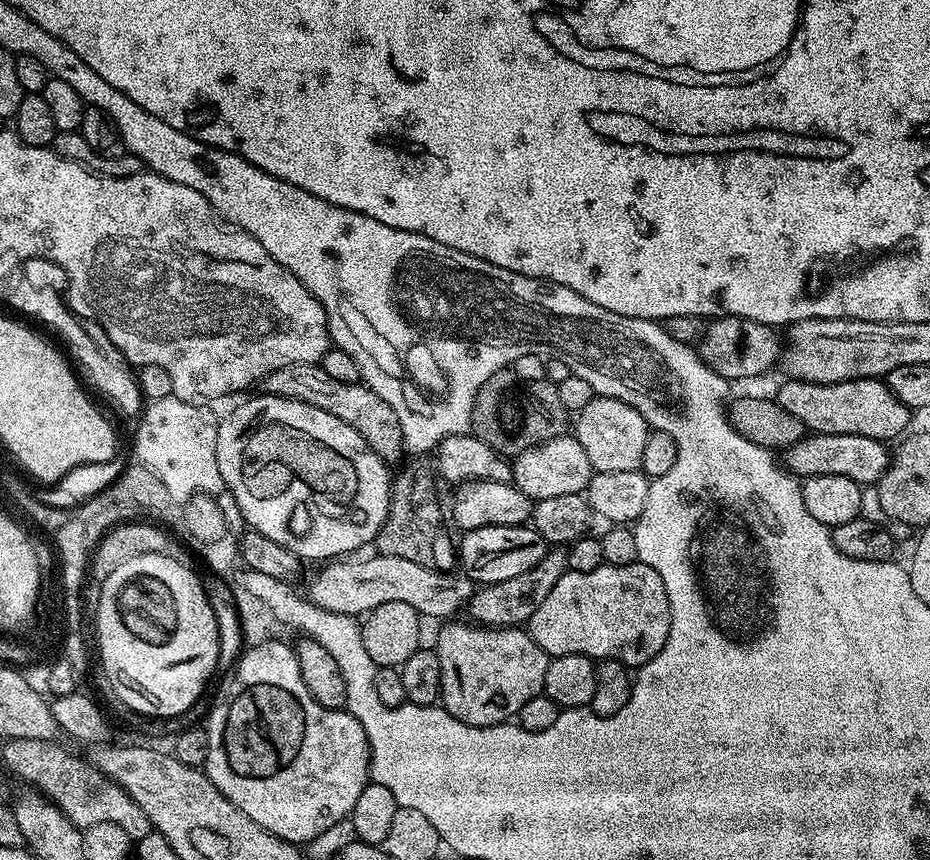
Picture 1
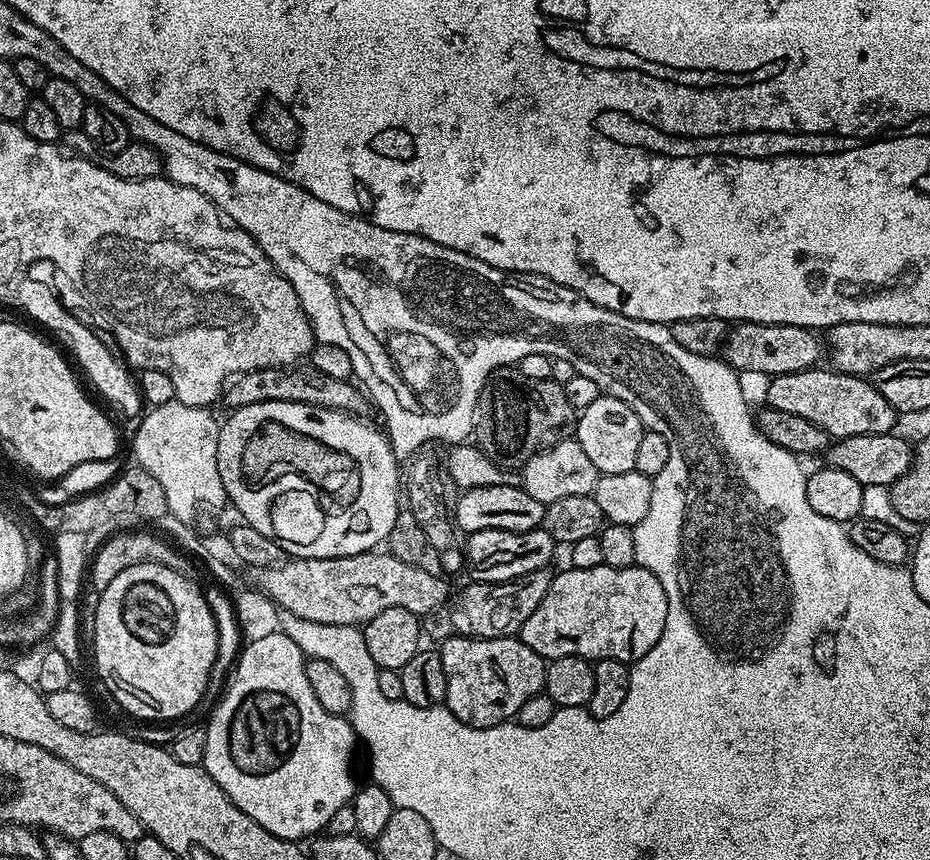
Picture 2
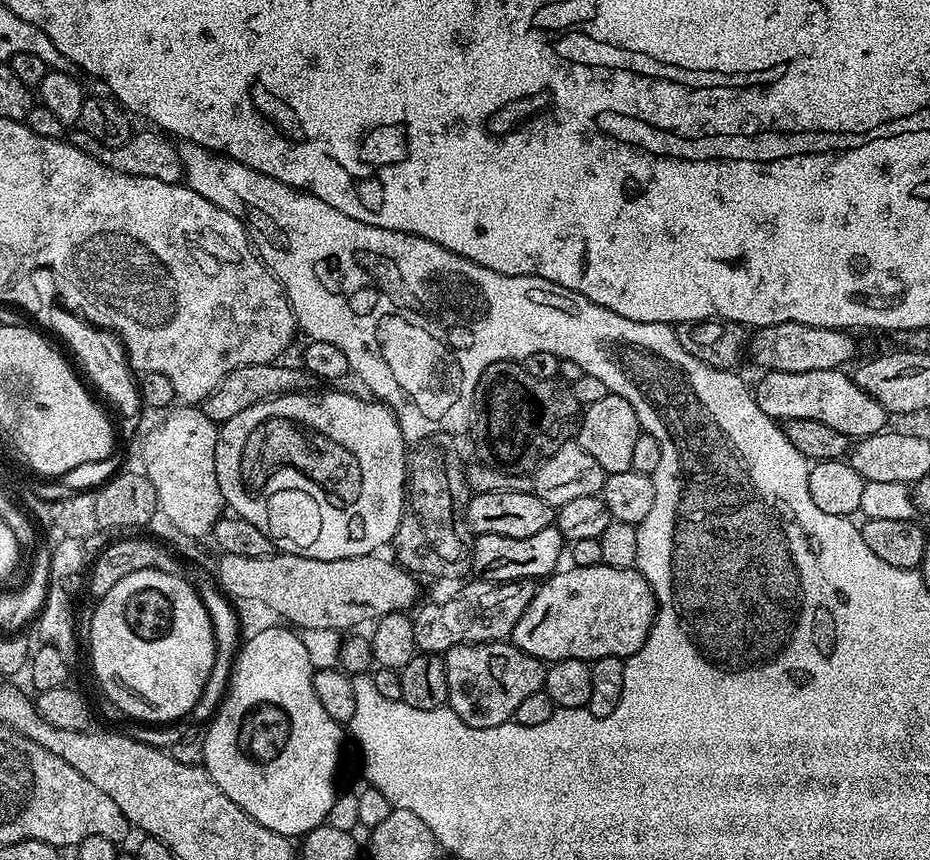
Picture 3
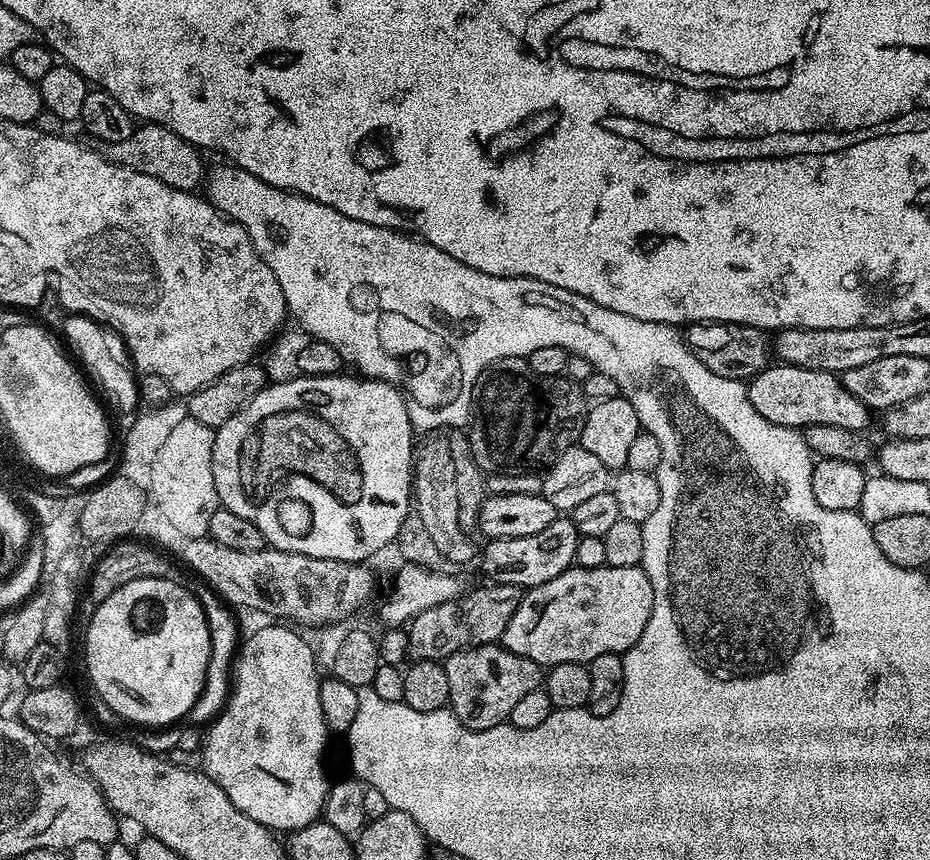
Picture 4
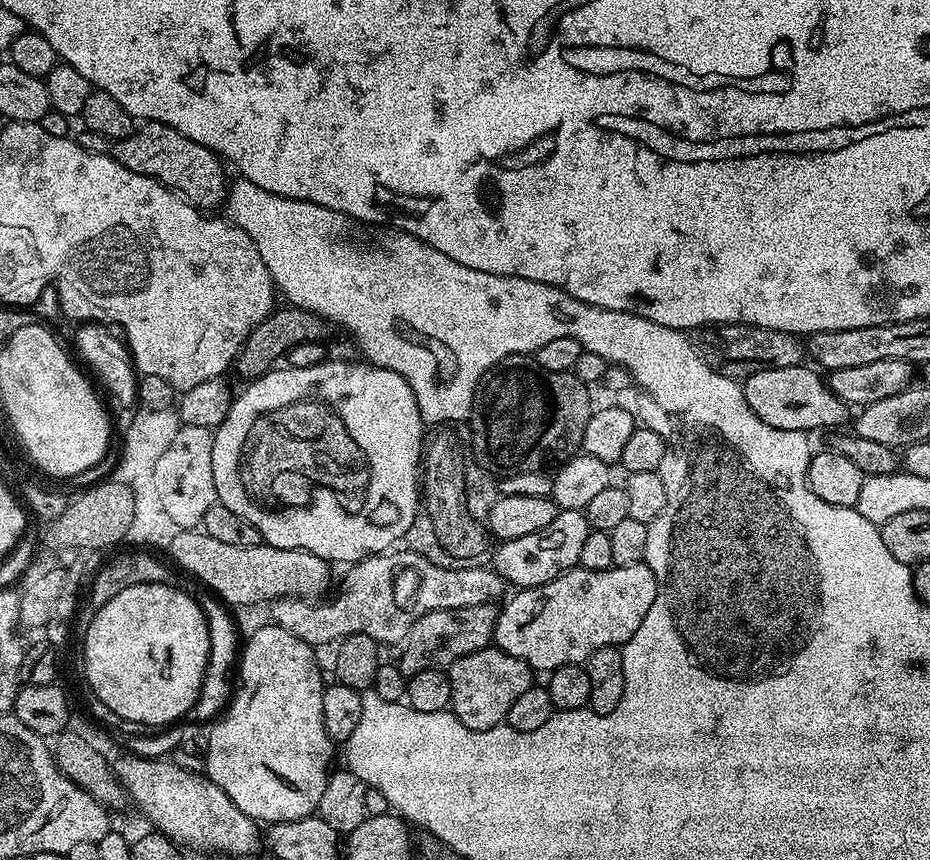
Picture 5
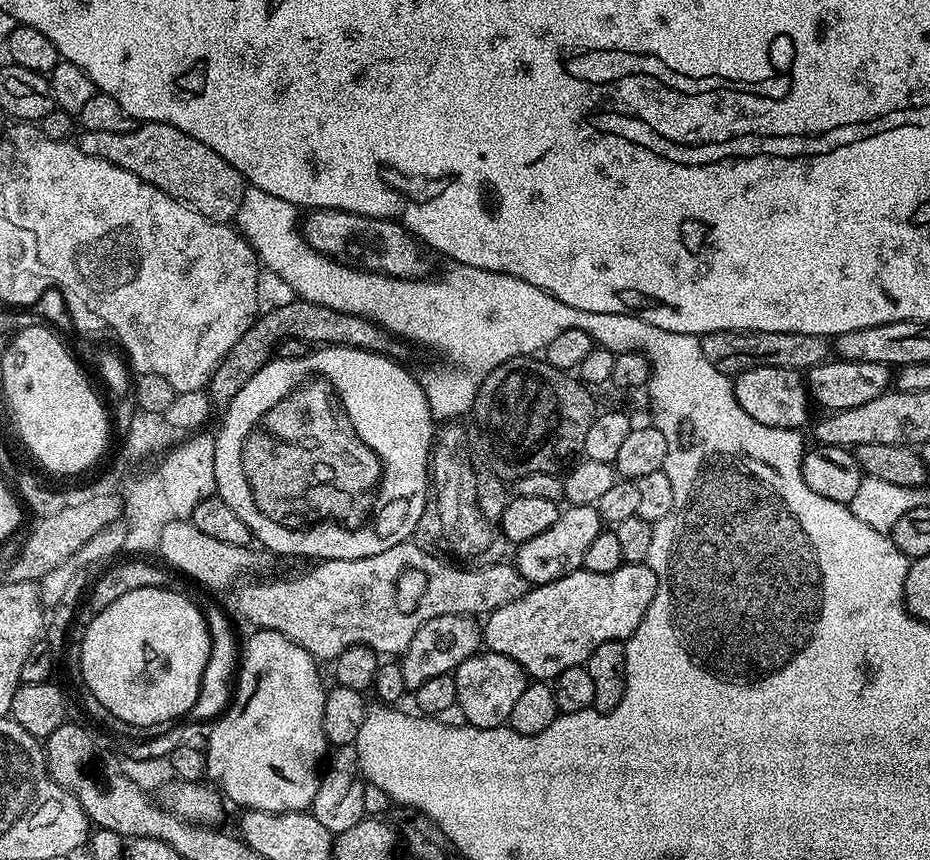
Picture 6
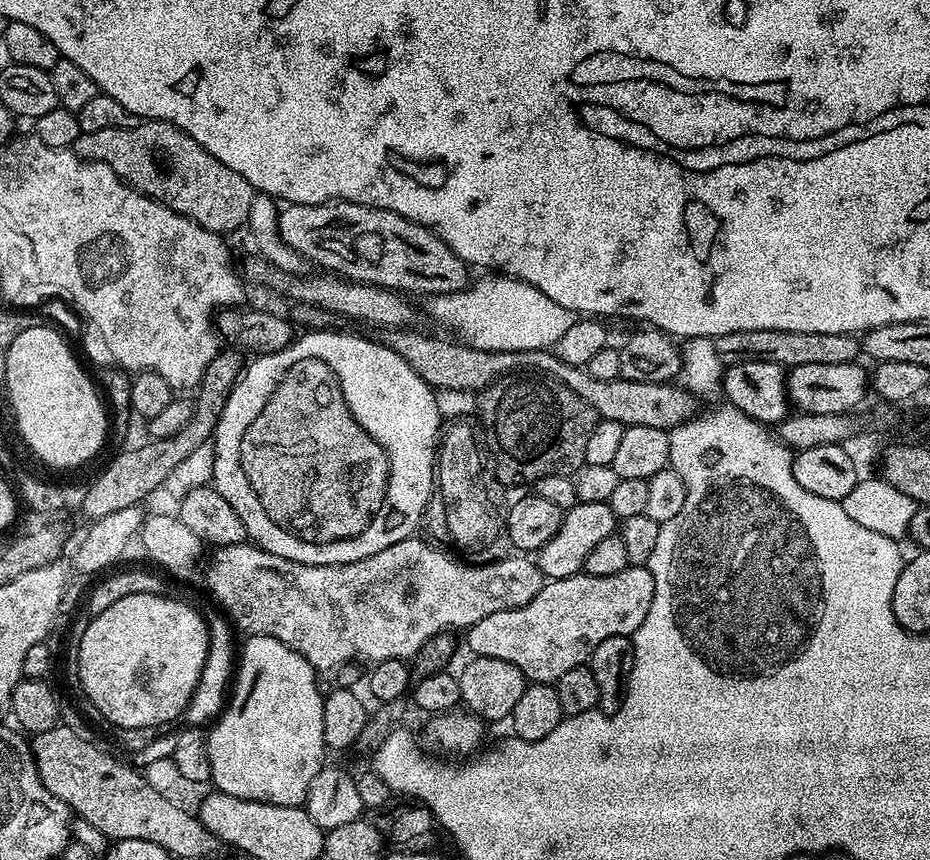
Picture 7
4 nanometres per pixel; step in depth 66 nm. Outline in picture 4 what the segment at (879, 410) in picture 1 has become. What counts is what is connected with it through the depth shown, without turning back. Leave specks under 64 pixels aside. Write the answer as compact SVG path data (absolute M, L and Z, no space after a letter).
M776 362L747 381L747 386L750 406L754 406L754 410L766 418L766 422L801 430L812 424L842 426L842 430L855 432L867 429L870 409L844 388L835 372L806 370L802 366Z

